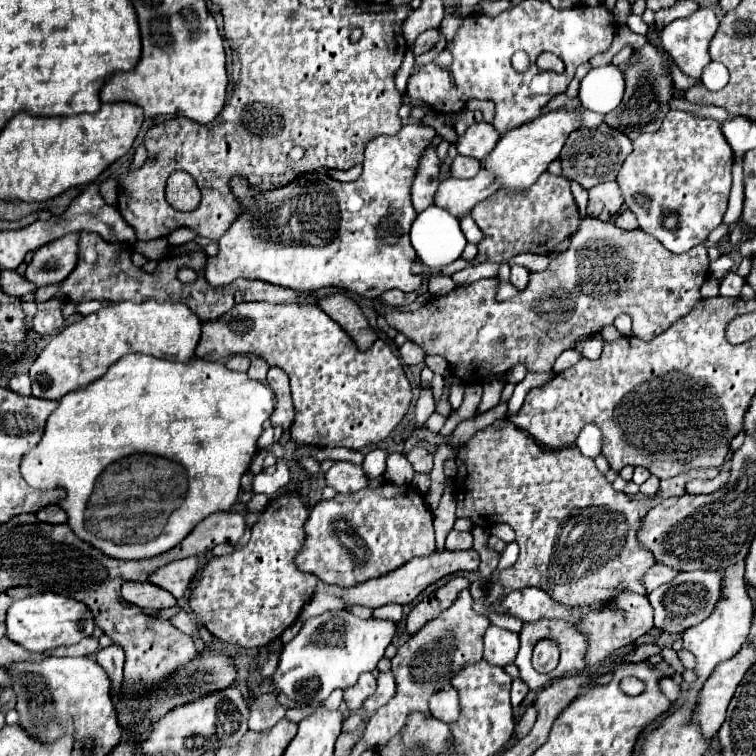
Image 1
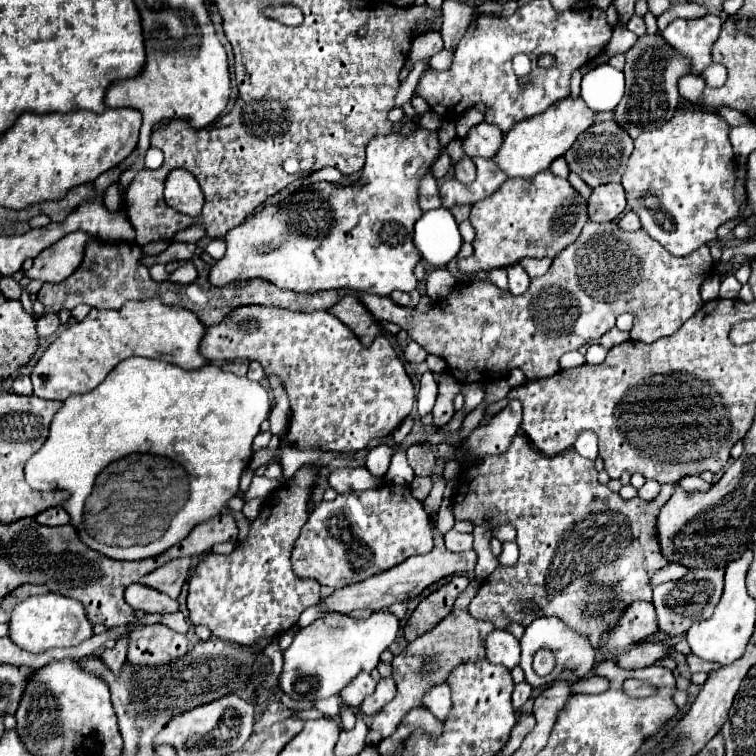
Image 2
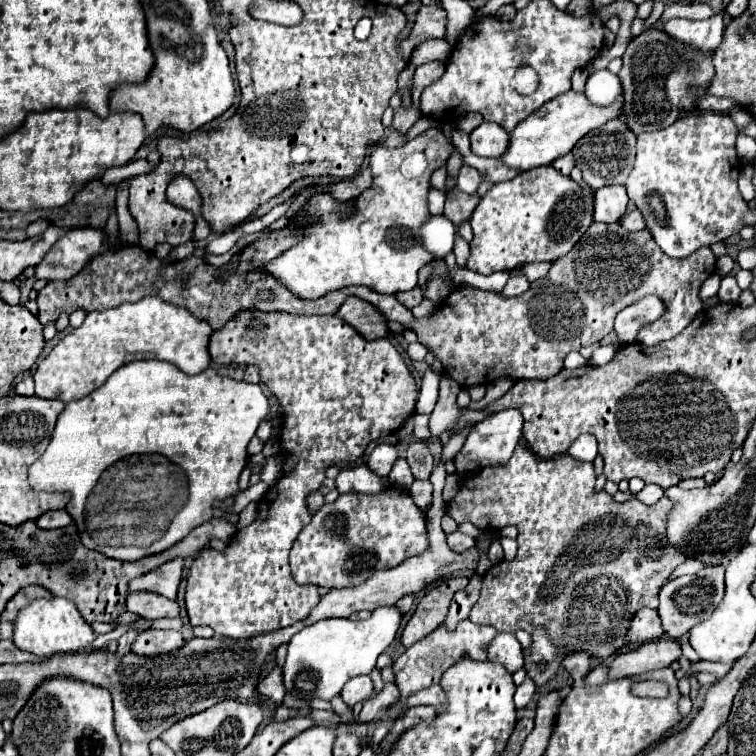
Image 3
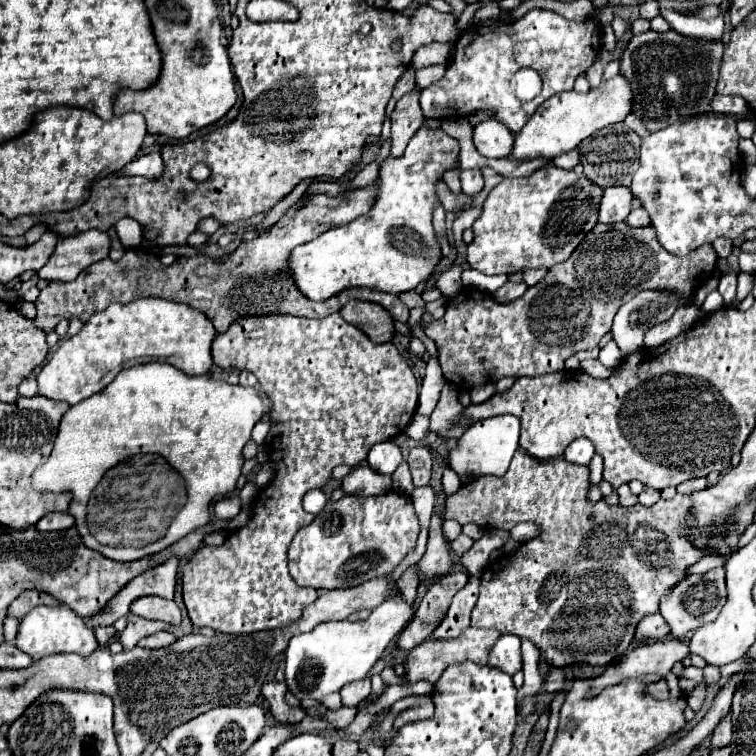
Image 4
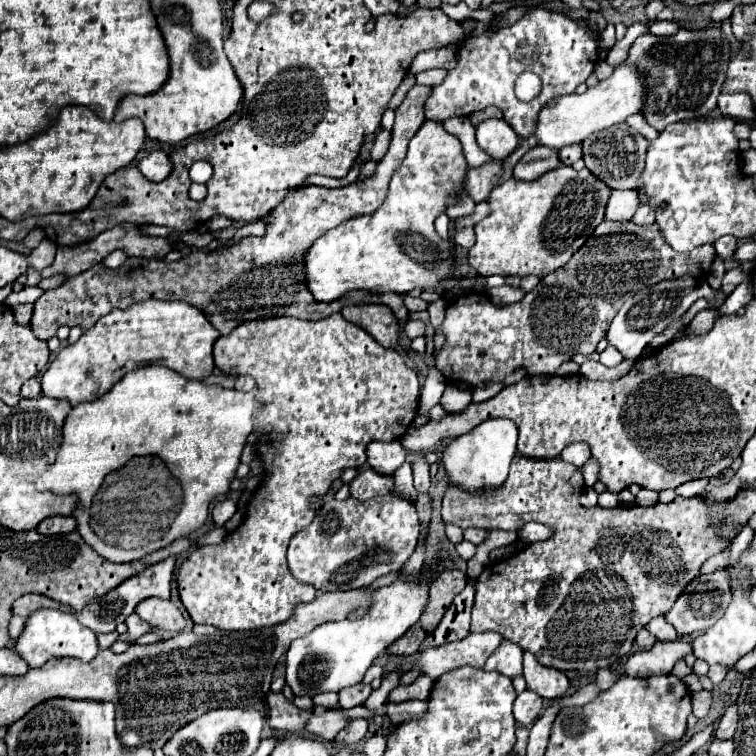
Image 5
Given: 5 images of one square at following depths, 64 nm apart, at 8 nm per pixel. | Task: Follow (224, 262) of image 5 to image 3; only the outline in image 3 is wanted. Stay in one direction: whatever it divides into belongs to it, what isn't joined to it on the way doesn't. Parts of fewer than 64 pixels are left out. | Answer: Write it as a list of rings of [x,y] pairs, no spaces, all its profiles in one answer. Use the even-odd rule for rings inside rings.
[[[398,106],[394,110],[394,120],[392,120],[392,128],[398,130],[400,134],[406,134],[410,130],[410,126],[420,118],[420,108],[418,106]],[[288,228],[272,232],[266,238],[258,238],[238,254],[238,266],[234,266],[230,272],[220,272],[220,268],[214,268],[204,258],[196,256],[188,256],[180,262],[170,262],[162,266],[160,258],[156,258],[154,254],[146,254],[144,248],[124,246],[114,254],[106,252],[102,256],[92,258],[80,274],[66,282],[48,282],[38,292],[38,320],[46,326],[50,322],[56,322],[62,312],[72,314],[74,310],[94,312],[114,308],[122,302],[140,300],[142,292],[144,296],[154,294],[176,306],[186,306],[186,310],[190,310],[194,316],[208,320],[214,330],[224,326],[232,316],[236,316],[242,310],[278,310],[288,314],[312,316],[316,314],[314,306],[320,300],[310,302],[290,294],[290,290],[284,284],[278,284],[278,280],[270,272],[266,272],[266,264],[278,258],[288,248],[292,248],[298,240],[302,240],[302,234],[290,234]]]

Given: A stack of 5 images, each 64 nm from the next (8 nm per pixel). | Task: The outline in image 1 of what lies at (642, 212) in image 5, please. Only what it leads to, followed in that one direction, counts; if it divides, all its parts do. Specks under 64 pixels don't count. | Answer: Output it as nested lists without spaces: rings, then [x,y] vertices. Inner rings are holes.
[[[624,210],[618,218],[616,218],[616,226],[622,230],[636,230],[638,228],[638,220],[630,210]]]

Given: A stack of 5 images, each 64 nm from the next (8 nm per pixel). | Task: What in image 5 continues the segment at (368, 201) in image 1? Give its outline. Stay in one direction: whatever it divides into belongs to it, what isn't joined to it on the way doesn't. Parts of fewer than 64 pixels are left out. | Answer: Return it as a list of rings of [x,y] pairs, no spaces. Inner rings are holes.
[[[426,120],[416,136],[410,140],[408,156],[394,172],[390,180],[390,190],[384,204],[372,216],[356,216],[334,230],[326,232],[320,240],[312,244],[306,258],[306,280],[308,288],[318,302],[334,302],[340,300],[346,292],[352,290],[368,290],[368,292],[384,292],[394,290],[400,294],[410,292],[412,288],[432,290],[442,280],[452,278],[456,264],[452,246],[448,240],[442,240],[434,230],[434,220],[446,212],[450,198],[460,196],[466,186],[466,160],[462,154],[462,146],[456,136],[448,134],[442,128],[442,122]]]

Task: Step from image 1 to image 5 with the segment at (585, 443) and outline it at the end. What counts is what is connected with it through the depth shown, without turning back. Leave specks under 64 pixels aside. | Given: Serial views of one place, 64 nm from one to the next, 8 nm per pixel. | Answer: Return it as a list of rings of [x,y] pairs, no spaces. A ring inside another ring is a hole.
[[[576,442],[576,444],[566,446],[566,448],[562,450],[560,458],[566,460],[568,464],[574,464],[574,466],[580,468],[580,466],[584,466],[584,462],[590,458],[590,448],[588,448],[588,444],[584,444],[584,442]]]

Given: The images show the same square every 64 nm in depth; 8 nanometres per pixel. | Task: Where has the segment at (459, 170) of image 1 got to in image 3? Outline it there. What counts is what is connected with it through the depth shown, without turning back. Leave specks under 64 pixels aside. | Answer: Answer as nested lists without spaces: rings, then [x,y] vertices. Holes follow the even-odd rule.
[[[462,166],[460,176],[458,176],[458,188],[466,194],[474,194],[478,190],[478,184],[482,182],[478,170],[470,168],[470,166]]]

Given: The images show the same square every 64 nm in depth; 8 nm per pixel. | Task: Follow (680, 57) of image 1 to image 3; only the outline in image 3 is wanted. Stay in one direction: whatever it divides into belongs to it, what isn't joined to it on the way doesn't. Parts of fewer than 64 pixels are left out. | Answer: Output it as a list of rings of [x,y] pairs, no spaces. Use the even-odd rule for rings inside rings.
[[[714,14],[706,20],[672,18],[666,22],[664,30],[682,44],[690,44],[702,52],[714,52],[714,48],[718,48],[718,44],[722,42],[724,24],[722,14]]]

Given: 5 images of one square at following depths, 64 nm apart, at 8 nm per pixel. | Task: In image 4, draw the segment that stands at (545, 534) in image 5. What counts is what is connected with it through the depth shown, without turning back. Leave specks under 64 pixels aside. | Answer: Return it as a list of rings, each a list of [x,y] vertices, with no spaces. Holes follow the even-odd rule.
[[[518,524],[516,528],[512,528],[512,540],[516,542],[526,542],[526,540],[532,540],[540,534],[540,530],[536,528],[536,524]]]

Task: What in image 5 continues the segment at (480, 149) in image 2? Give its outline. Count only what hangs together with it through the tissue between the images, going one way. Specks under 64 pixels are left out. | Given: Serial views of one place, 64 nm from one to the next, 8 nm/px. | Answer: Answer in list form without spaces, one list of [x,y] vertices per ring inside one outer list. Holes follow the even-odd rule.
[[[484,120],[476,128],[476,138],[478,146],[496,160],[508,158],[520,144],[518,134],[510,124],[506,124],[506,120]]]

